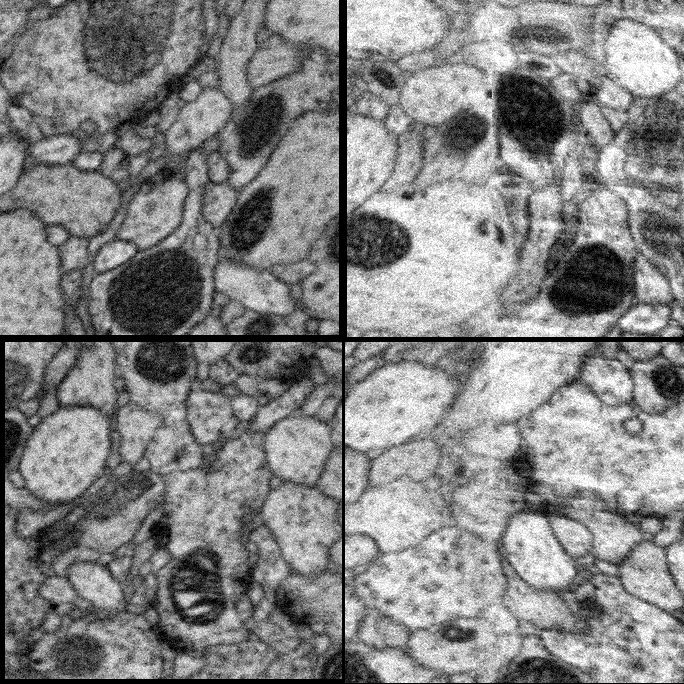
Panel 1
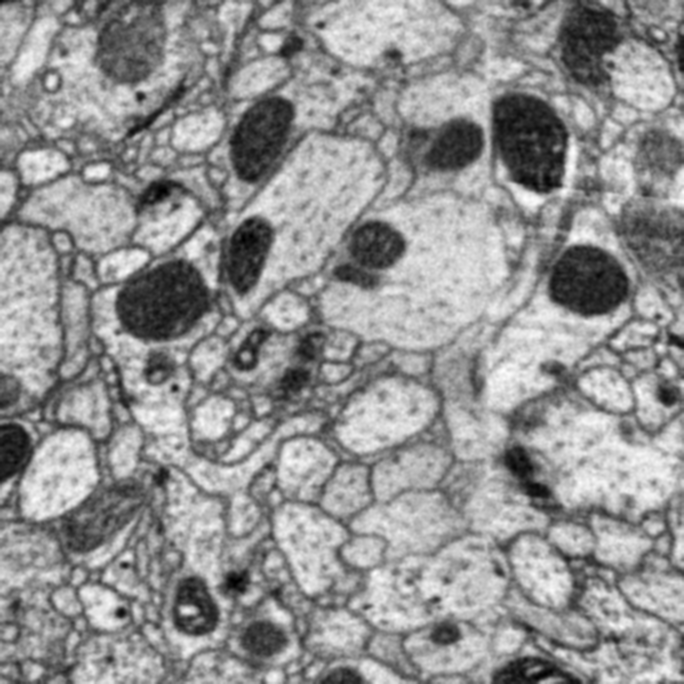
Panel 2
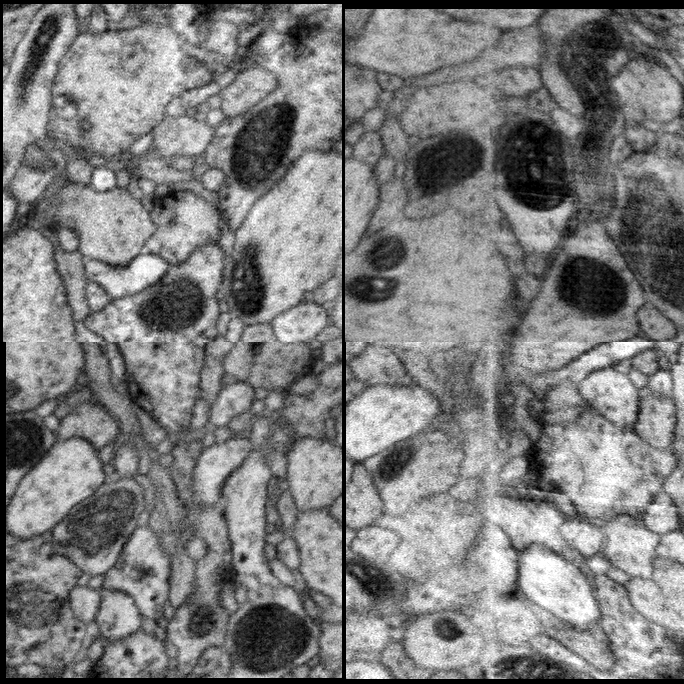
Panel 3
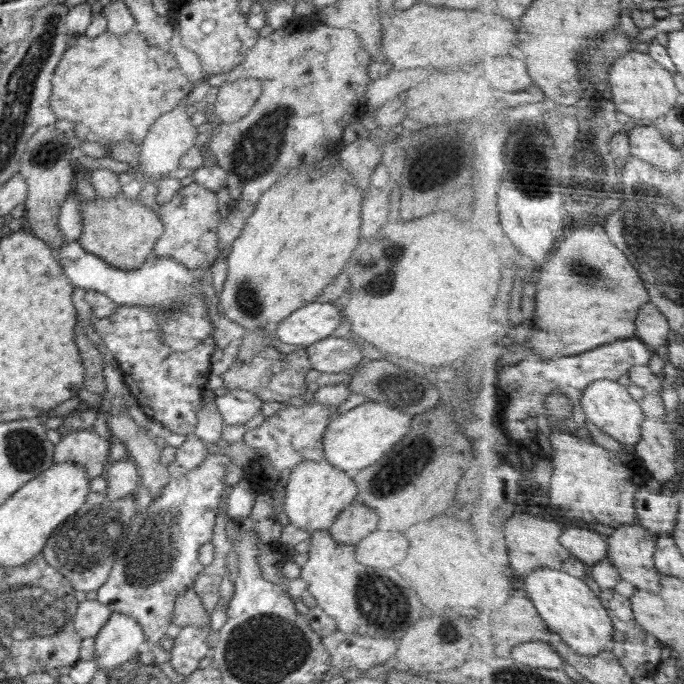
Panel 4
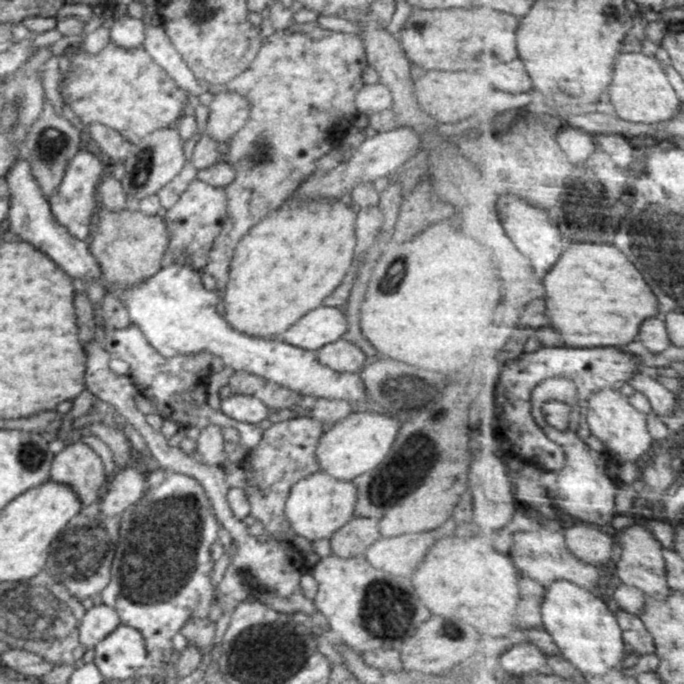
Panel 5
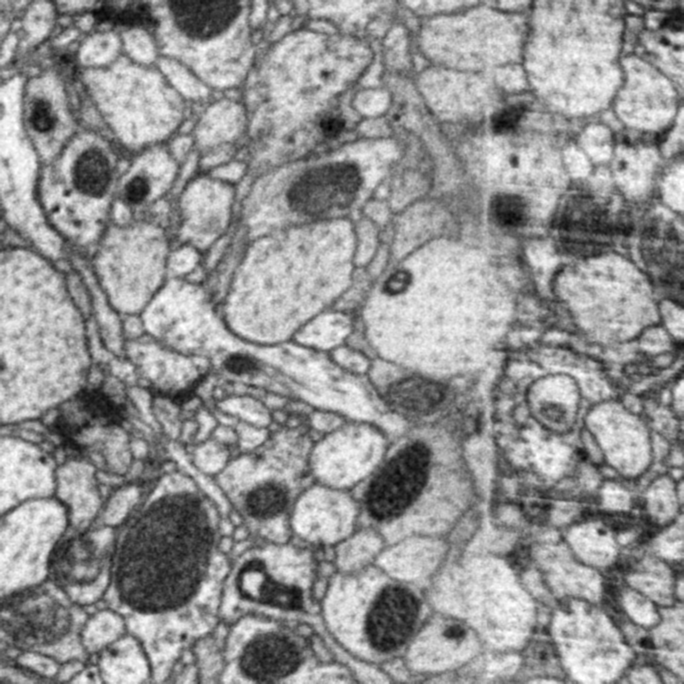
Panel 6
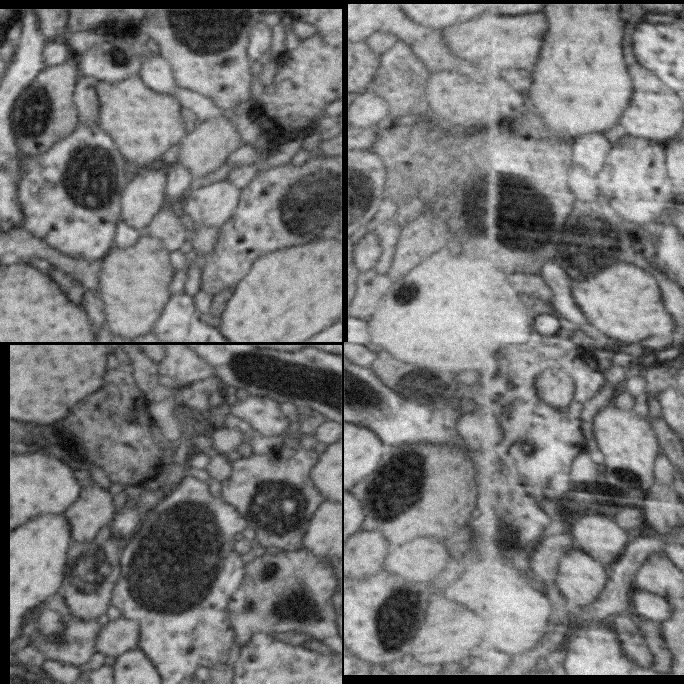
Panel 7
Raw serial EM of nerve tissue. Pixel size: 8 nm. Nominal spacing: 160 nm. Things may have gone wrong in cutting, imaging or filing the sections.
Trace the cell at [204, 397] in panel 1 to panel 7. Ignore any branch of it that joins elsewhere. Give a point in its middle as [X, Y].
[264, 414]

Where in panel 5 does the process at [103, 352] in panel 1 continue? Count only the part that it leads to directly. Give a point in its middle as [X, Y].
[77, 466]

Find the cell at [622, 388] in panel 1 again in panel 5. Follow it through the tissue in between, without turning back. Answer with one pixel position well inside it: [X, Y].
[613, 419]

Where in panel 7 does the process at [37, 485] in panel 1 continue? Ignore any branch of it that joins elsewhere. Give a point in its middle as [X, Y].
[22, 573]

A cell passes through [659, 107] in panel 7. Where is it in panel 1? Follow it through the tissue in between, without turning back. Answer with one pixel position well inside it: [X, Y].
[638, 56]

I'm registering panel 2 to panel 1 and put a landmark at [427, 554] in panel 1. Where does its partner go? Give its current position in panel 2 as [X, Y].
[425, 556]

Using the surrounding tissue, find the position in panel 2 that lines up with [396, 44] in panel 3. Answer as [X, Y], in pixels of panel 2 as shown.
[393, 36]

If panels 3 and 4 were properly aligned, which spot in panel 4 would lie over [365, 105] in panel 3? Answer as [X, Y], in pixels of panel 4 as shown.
[362, 97]

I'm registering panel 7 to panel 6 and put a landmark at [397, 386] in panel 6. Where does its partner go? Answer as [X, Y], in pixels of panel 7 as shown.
[398, 376]

